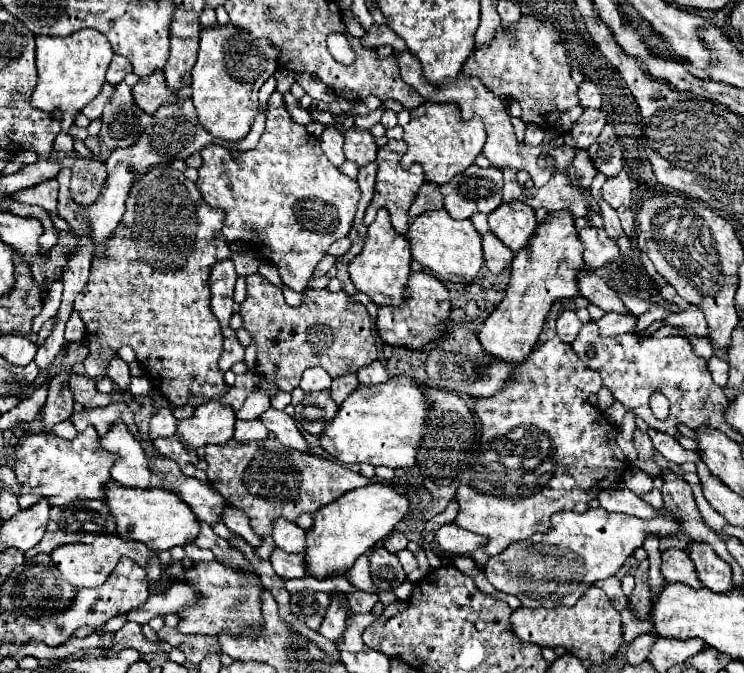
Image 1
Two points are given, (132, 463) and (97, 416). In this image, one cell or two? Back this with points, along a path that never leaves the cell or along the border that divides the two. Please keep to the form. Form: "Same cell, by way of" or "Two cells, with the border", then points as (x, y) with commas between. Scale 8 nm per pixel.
Two cells, with the border (101, 438), (104, 435), (107, 435), (117, 422), (121, 421), (125, 423), (127, 430), (140, 442), (140, 445), (142, 446), (142, 449), (145, 452)

